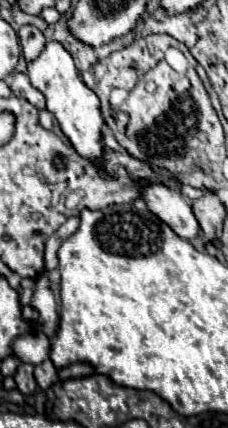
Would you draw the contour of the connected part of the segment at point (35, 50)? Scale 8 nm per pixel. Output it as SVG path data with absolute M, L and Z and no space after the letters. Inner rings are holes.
M21 26L21 30L17 32L21 48L23 48L23 56L29 60L37 58L37 54L41 54L43 46L41 46L41 30L35 26Z

